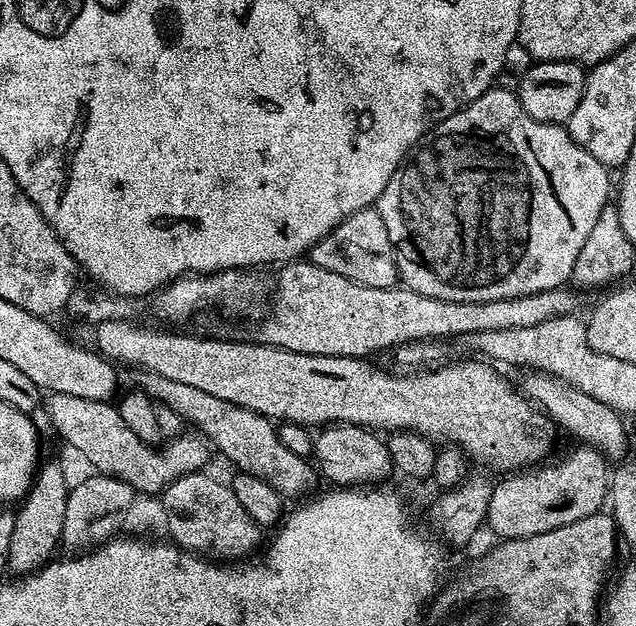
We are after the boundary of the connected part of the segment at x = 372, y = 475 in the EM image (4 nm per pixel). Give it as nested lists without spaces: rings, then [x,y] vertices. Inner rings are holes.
[[[344,423],[327,425],[317,432],[312,443],[313,458],[318,458],[316,462],[317,470],[321,478],[327,479],[327,484],[335,488],[352,487],[355,489],[366,489],[371,485],[382,485],[387,482],[386,478],[392,474],[392,464],[387,447],[387,440],[379,432],[368,427],[352,427]]]

